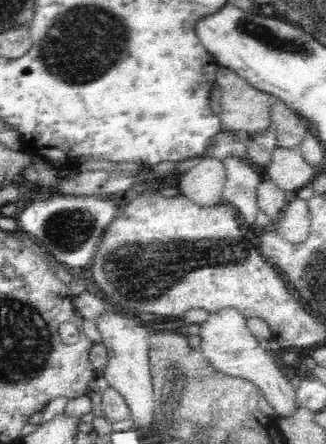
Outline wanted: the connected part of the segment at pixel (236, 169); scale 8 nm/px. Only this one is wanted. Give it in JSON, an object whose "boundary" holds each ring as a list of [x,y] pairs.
{"boundary":[[[228,158],[224,160],[226,166],[226,184],[222,190],[224,204],[232,204],[240,218],[252,228],[256,228],[256,214],[260,210],[258,206],[258,186],[260,186],[260,176],[256,172],[256,166],[244,164],[238,158]]]}

